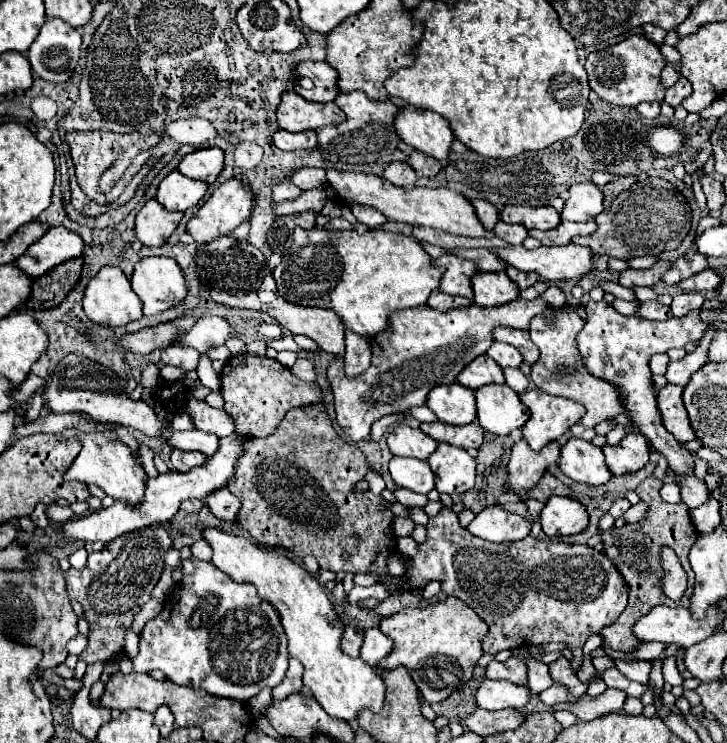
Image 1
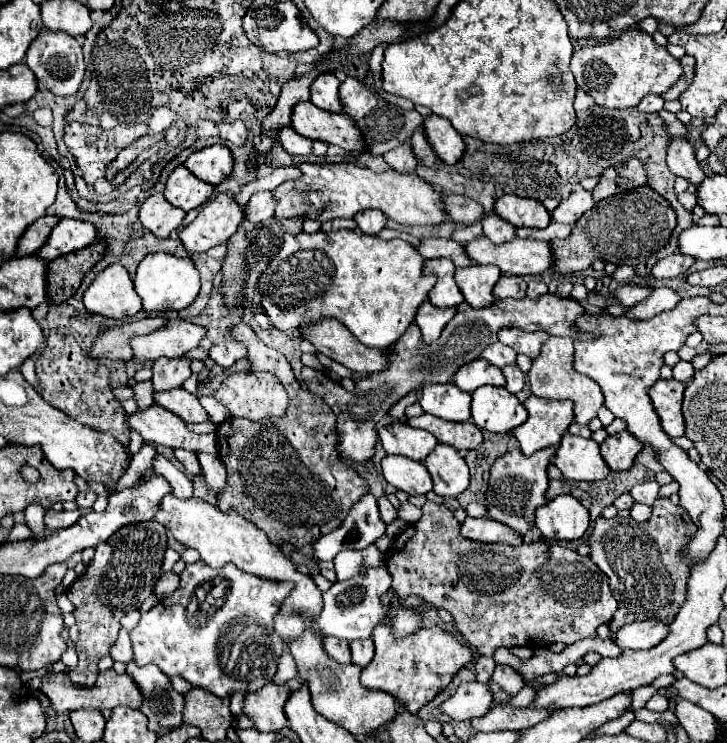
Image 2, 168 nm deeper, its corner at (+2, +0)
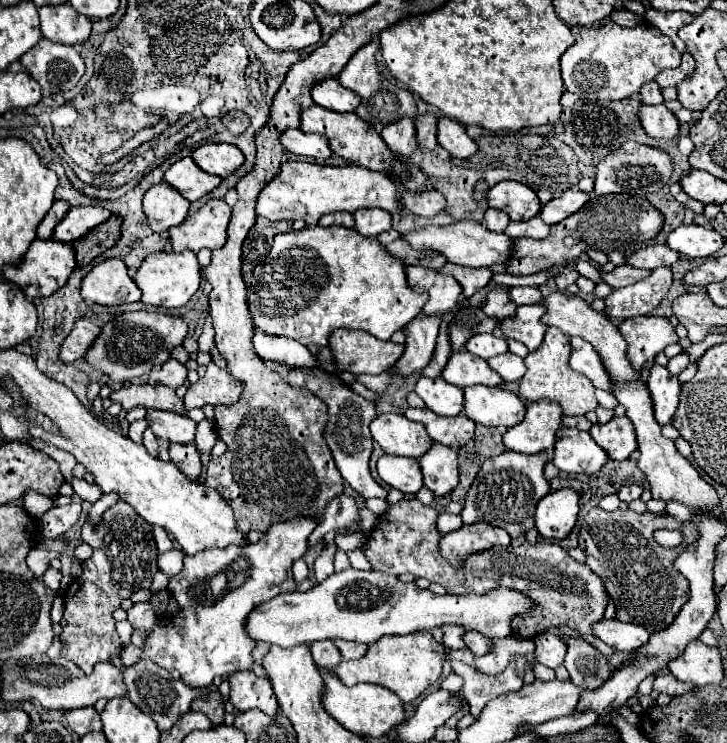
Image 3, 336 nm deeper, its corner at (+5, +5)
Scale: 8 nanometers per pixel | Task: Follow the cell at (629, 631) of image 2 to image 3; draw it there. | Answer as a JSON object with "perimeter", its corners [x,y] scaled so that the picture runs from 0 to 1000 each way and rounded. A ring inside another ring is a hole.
{"perimeter":[[[827,833],[824,838],[816,841],[816,855],[843,873],[873,876],[893,863],[895,849],[873,838],[857,838],[849,833]]]}

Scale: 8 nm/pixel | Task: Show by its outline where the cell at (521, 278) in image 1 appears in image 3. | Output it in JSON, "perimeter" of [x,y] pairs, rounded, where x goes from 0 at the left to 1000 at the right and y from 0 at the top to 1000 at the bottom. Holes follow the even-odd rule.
{"perimeter":[[[684,386],[684,389],[675,389],[670,394],[670,405],[664,410],[664,419],[675,427],[684,427],[686,432],[692,432],[695,427],[706,427],[708,424],[708,416],[711,410],[703,408],[703,400],[700,400],[700,392]]]}

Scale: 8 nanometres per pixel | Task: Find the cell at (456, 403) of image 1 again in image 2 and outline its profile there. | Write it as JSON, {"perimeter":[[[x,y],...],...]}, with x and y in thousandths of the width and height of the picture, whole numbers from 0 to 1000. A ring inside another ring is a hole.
{"perimeter":[[[622,514],[591,517],[578,525],[578,546],[583,555],[619,568],[646,565],[646,530],[635,528]]]}

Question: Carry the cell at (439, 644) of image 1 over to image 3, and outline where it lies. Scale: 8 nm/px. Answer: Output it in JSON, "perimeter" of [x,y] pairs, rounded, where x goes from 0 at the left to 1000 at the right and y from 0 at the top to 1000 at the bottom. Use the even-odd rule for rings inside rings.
{"perimeter":[[[590,849],[563,852],[563,855],[532,855],[508,868],[508,876],[494,890],[469,890],[461,898],[461,908],[475,922],[516,919],[538,927],[554,946],[568,946],[593,919],[607,911],[609,890],[615,887],[615,873],[609,865],[598,863]]]}

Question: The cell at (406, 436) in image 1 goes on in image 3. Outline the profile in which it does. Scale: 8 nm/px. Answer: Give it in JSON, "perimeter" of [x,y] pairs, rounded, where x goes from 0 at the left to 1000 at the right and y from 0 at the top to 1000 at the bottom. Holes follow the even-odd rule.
{"perimeter":[[[527,556],[513,564],[510,585],[535,612],[576,618],[593,602],[593,588],[585,575],[546,556]]]}

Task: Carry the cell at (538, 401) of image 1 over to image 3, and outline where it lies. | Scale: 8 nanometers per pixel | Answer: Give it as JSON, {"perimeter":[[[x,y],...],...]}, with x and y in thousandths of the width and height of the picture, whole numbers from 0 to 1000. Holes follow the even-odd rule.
{"perimeter":[[[736,540],[725,548],[722,564],[697,577],[692,585],[692,596],[697,604],[711,610],[739,610],[747,604],[758,604],[763,596],[763,580],[772,572],[774,548],[763,540]]]}

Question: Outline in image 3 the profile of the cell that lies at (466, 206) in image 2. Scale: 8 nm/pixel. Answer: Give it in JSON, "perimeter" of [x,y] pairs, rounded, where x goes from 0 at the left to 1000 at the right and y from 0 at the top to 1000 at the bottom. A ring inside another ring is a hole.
{"perimeter":[[[601,254],[576,260],[576,262],[557,257],[557,262],[554,262],[554,284],[568,287],[568,289],[579,289],[579,292],[601,289],[604,284],[612,281],[612,273],[615,273],[612,265]]]}

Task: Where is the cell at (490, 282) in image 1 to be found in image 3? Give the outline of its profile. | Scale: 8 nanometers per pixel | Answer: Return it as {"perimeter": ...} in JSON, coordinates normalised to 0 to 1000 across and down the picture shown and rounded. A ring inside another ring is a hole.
{"perimeter":[[[615,354],[604,365],[615,367],[615,370],[623,370],[631,378],[631,384],[637,386],[637,397],[642,402],[651,400],[659,389],[664,389],[675,378],[675,373],[678,373],[678,367],[675,367],[673,359],[651,362],[651,359],[631,359],[626,354]]]}

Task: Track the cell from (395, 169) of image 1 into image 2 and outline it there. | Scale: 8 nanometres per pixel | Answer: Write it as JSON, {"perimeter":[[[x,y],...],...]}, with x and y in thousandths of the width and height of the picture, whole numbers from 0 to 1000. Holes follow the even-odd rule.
{"perimeter":[[[556,191],[556,194],[550,194],[547,199],[531,205],[531,207],[528,207],[528,215],[531,215],[531,221],[534,221],[539,229],[553,231],[553,234],[567,231],[567,229],[572,226],[572,221],[575,221],[575,215],[569,213],[569,205],[567,205],[567,199],[564,199],[561,191]]]}

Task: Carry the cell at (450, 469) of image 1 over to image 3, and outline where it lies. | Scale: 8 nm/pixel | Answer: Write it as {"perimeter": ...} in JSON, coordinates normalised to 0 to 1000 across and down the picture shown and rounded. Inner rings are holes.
{"perimeter":[[[596,596],[576,623],[579,623],[585,653],[598,666],[615,666],[629,655],[631,626],[629,626],[629,610],[620,602]]]}

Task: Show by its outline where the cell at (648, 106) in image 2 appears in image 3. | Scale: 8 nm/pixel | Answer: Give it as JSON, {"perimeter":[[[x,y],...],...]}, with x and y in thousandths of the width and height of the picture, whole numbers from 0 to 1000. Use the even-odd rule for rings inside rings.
{"perimeter":[[[901,109],[884,114],[879,125],[882,125],[882,136],[884,136],[887,141],[909,141],[909,139],[912,139],[909,120],[906,120],[906,114],[904,114]]]}

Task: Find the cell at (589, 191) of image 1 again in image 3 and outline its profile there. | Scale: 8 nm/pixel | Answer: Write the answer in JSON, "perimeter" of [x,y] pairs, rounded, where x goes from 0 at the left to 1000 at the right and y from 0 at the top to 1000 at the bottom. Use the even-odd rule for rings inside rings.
{"perimeter":[[[780,254],[772,265],[758,268],[752,276],[747,276],[741,292],[750,300],[763,303],[763,300],[774,297],[777,292],[788,289],[791,284],[796,284],[807,271],[810,271],[810,260],[796,257],[796,254]]]}

